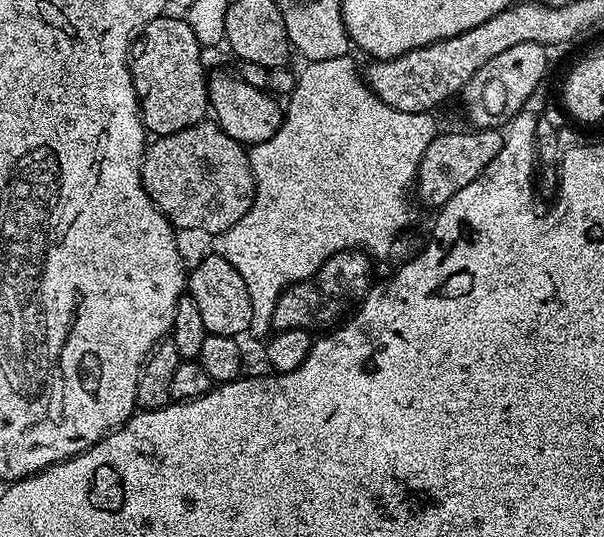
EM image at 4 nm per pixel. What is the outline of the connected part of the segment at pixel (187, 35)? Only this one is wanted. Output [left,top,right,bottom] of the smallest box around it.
[128,14,210,137]

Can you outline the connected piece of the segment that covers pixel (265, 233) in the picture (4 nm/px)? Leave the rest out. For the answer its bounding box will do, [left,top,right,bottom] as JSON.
[211,55,438,341]

